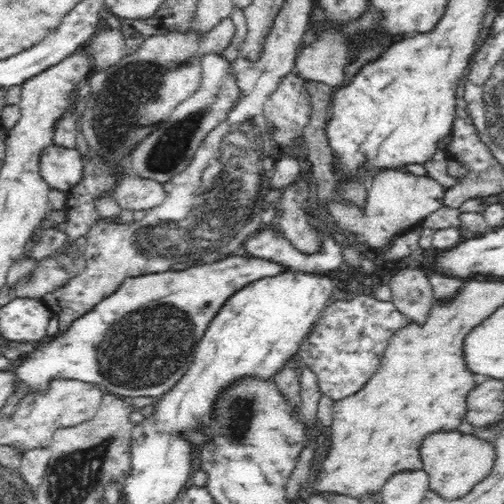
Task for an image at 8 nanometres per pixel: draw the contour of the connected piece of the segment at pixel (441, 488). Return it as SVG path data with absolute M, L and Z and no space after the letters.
M455 430L429 434L422 441L419 453L424 472L429 476L429 490L448 500L466 496L475 484L490 474L495 463L492 443Z

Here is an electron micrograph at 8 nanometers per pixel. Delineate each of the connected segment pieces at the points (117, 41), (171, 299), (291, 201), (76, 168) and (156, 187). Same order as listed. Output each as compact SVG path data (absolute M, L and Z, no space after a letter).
M104 29L98 32L88 47L94 56L93 71L102 72L112 65L116 65L120 59L128 56L132 50L128 48L122 31Z
M234 255L212 263L201 263L200 266L192 266L185 270L168 270L160 274L146 274L140 277L131 277L124 280L124 283L108 298L102 300L91 312L77 318L72 322L69 330L64 333L59 333L51 342L44 343L43 346L37 346L35 351L29 353L27 359L24 359L18 366L16 373L16 387L21 384L29 386L28 393L43 391L47 389L47 384L57 378L76 379L77 381L89 382L100 387L107 393L113 395L126 396L132 398L134 396L151 396L152 398L160 398L164 393L167 393L181 378L186 374L188 367L192 364L195 348L200 343L203 335L206 333L209 322L214 318L215 314L221 310L221 307L234 295L237 291L243 290L256 280L266 279L267 277L276 277L283 274L285 268L276 262L269 262L262 258Z
M300 181L298 184L295 183L292 186L285 187L283 194L280 196L280 208L278 209L279 216L276 220L276 225L283 233L283 236L286 236L300 252L303 252L304 254L314 254L316 250L320 250L320 235L318 235L316 229L308 223L308 221L312 220L311 217L304 213L304 205L302 205L302 203L307 201L308 197L309 188L308 182L306 181Z
M52 144L40 155L39 169L51 189L68 192L83 179L83 157L76 149Z
M122 178L113 189L112 198L122 210L145 210L158 206L165 200L163 183L149 178Z

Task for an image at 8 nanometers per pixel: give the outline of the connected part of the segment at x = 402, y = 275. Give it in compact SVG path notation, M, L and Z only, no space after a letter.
M419 265L416 268L398 268L394 276L390 276L391 302L408 317L410 323L424 325L436 304L428 275L427 270Z

